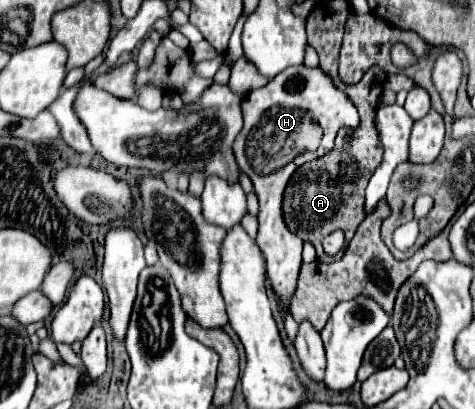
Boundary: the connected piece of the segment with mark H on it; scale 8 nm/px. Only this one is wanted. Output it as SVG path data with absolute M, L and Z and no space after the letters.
M305 65L289 67L271 79L269 85L249 91L241 101L241 111L243 129L233 141L233 155L239 169L251 177L259 199L257 243L267 259L267 279L271 291L279 299L281 309L289 311L301 269L303 241L289 233L283 223L281 201L285 185L299 165L329 153L337 131L341 127L355 129L359 117L355 105L351 105L345 93L337 91L323 71L309 69Z

